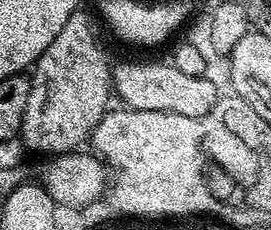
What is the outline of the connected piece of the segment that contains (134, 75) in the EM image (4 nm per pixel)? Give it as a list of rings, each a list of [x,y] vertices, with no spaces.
[[[122,62],[113,67],[112,90],[123,107],[131,110],[159,110],[172,112],[176,116],[199,118],[208,112],[219,100],[220,91],[210,76],[197,78],[177,70],[166,62]]]

